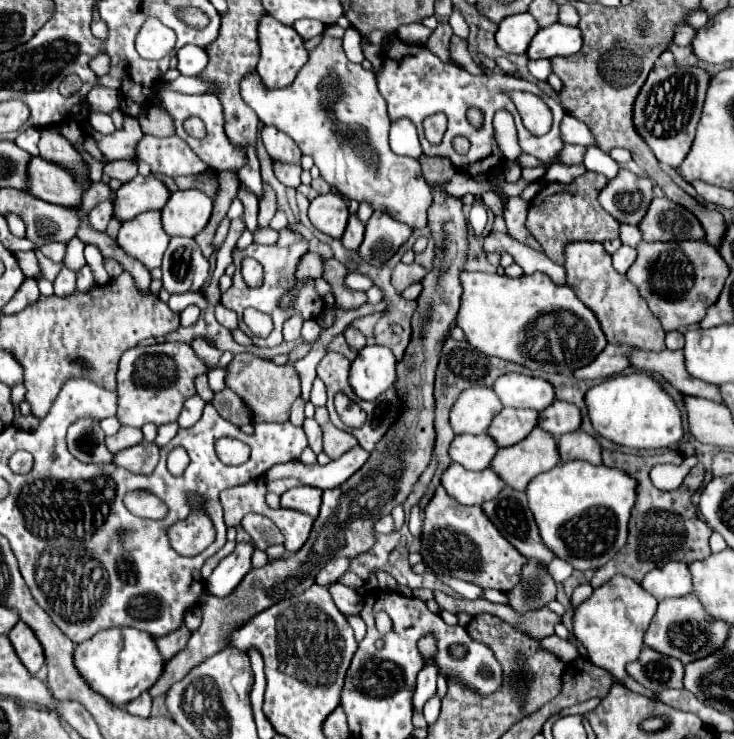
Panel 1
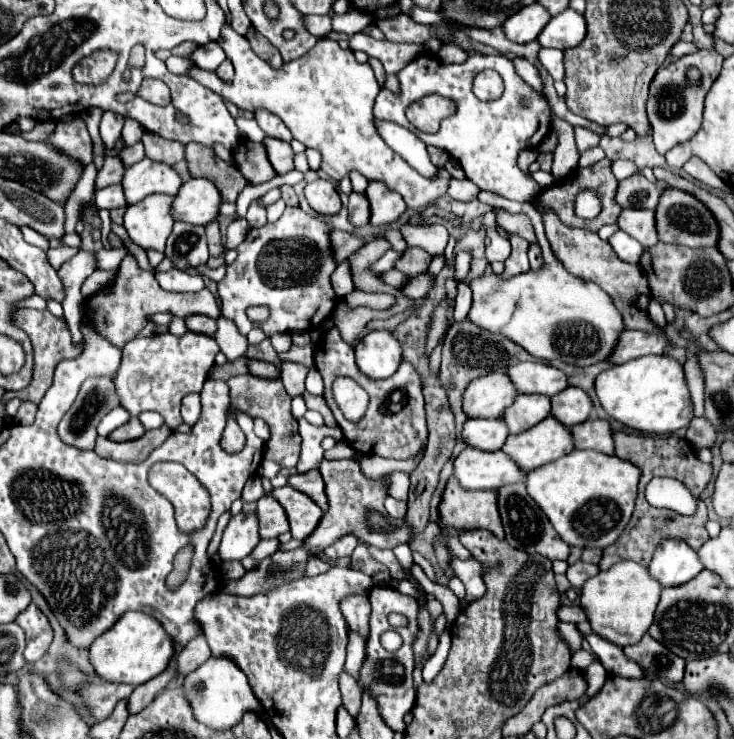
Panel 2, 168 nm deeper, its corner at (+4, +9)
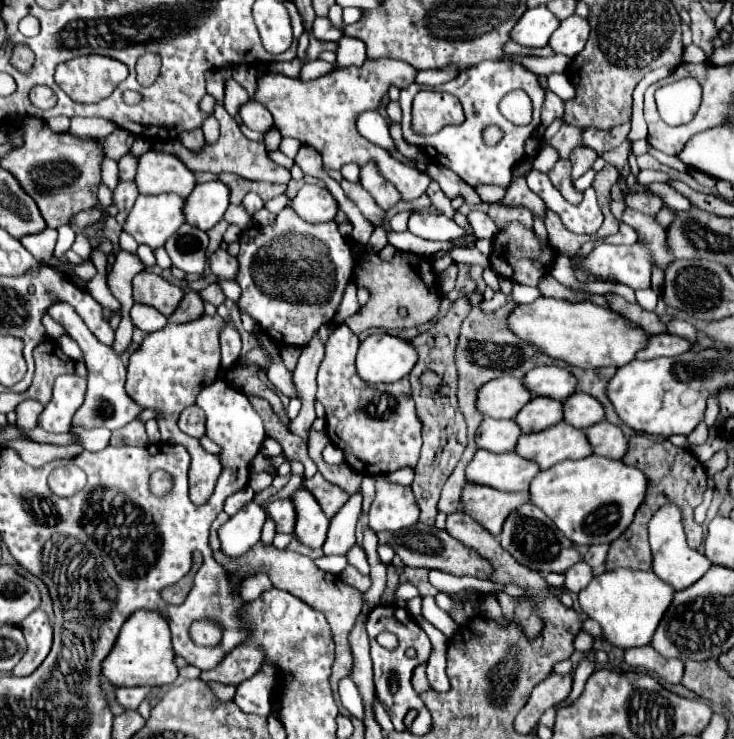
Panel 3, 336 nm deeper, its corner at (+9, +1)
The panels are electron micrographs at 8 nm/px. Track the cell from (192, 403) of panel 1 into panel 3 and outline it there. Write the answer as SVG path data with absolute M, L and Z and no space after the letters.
M191 405L191 407L187 407L187 409L179 415L179 429L181 429L183 433L199 439L199 437L205 435L205 433L203 433L203 429L205 429L203 421L205 421L203 411L201 411L197 405Z

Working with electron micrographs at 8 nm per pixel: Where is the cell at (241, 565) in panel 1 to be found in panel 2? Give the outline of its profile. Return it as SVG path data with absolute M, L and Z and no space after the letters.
M256 511L232 515L230 523L224 529L222 543L218 549L220 561L242 561L248 557L260 541L260 527L256 521Z

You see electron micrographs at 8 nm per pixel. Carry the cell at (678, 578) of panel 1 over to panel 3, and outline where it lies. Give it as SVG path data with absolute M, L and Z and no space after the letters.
M663 505L663 509L659 509L655 517L649 521L649 543L651 543L651 553L653 553L653 567L651 567L653 573L661 581L671 585L675 591L693 585L711 567L711 561L707 561L707 557L703 557L701 551L695 551L685 543L681 511L677 509L677 505Z

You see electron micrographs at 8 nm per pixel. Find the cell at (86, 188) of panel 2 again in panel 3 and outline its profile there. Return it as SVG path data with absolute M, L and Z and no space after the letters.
M47 228L41 235L27 235L21 239L23 247L39 261L49 263L49 259L53 257L53 249L57 243L57 231L55 229Z

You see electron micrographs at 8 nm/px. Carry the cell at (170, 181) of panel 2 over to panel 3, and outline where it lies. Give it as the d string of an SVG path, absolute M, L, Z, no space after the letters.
M147 151L139 157L135 185L141 195L177 193L187 197L195 187L195 177L177 157Z

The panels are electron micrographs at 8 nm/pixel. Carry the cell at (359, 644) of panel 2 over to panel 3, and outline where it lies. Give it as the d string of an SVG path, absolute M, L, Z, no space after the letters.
M343 679L343 681L339 681L339 695L341 695L341 703L343 703L343 707L345 707L351 715L363 719L361 697L359 697L359 691L357 691L357 687L355 687L355 683L353 683L351 679Z

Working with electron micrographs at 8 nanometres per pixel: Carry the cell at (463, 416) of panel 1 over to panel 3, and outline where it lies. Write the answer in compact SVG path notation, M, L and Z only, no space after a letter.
M501 377L501 379L487 381L479 389L475 407L483 417L513 419L529 399L531 393L527 393L521 379Z

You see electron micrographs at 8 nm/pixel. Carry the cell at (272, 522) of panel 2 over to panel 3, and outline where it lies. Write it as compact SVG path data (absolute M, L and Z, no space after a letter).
M289 499L271 501L271 503L265 505L265 511L273 519L277 533L293 533L295 509L291 509L291 501Z

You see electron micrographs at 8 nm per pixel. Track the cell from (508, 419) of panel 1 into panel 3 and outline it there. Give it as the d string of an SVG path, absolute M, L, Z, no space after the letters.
M533 397L515 417L515 423L521 427L523 433L543 431L563 417L561 403L551 397Z

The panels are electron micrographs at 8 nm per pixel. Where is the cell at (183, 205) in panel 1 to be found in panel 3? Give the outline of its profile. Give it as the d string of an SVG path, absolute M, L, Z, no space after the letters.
M209 181L195 185L191 195L185 199L183 215L185 223L195 225L201 231L209 231L229 207L229 189L221 181Z

